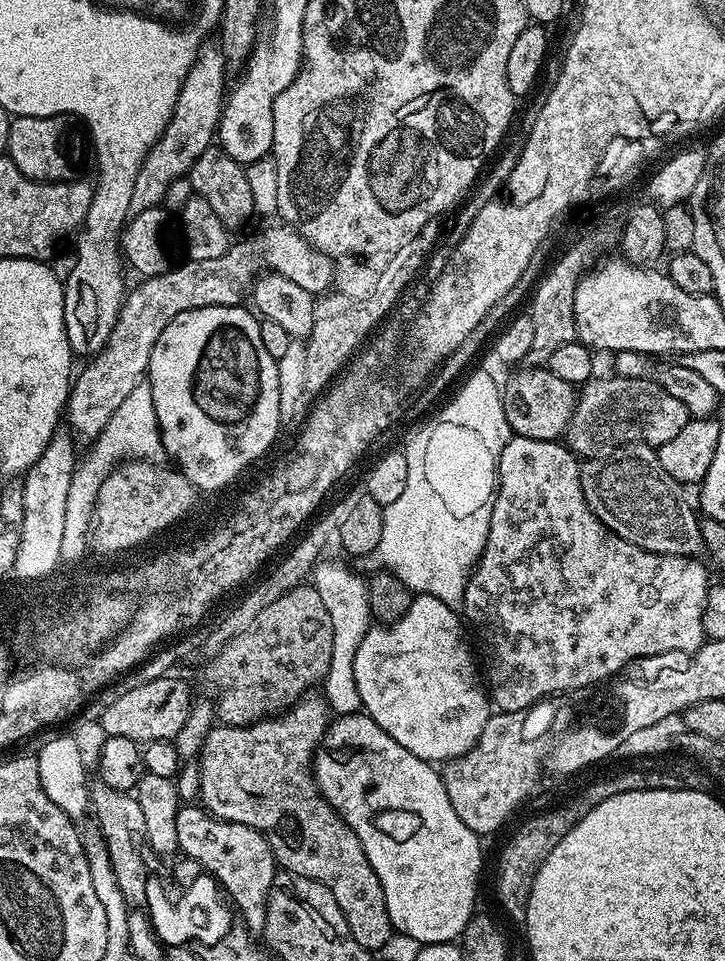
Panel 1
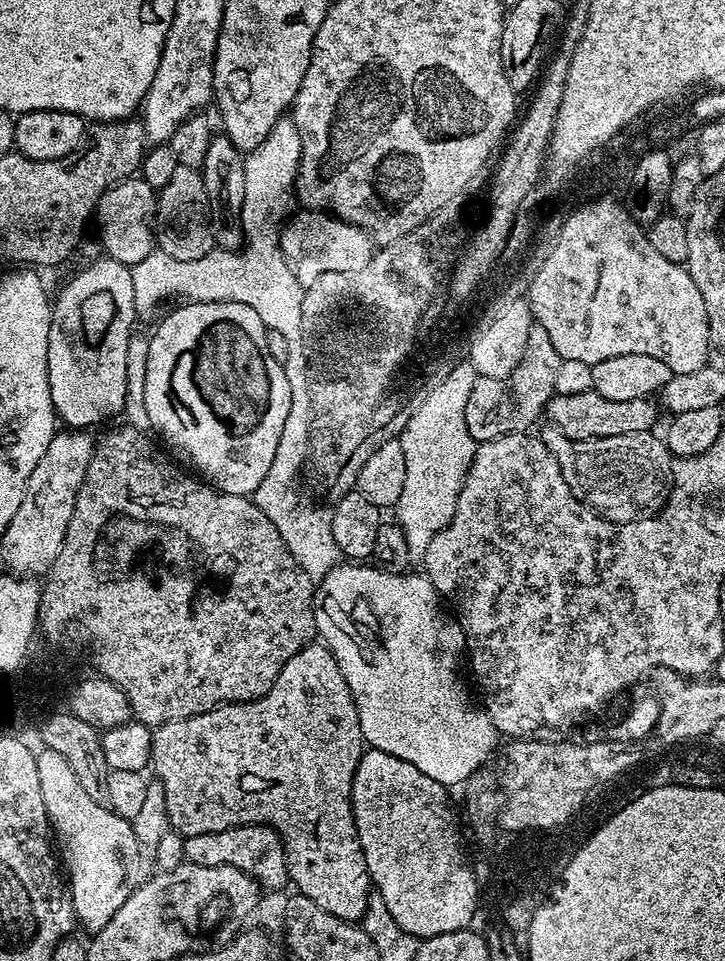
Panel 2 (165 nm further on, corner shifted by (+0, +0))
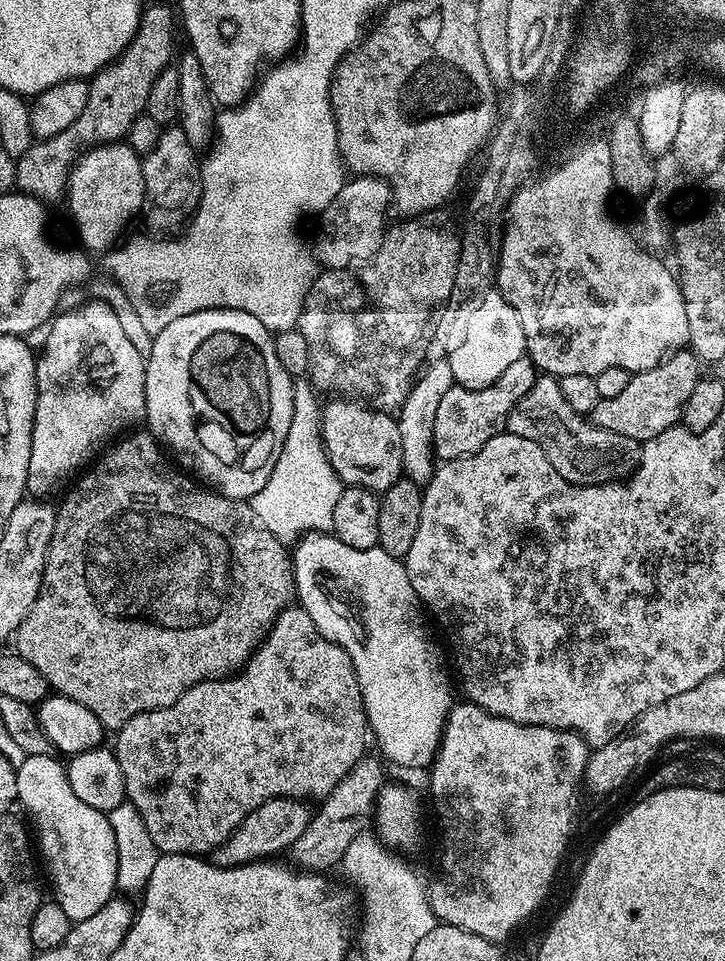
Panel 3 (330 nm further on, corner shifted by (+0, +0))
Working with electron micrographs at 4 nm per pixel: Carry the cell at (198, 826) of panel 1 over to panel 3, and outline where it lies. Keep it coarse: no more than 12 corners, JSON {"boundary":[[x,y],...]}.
{"boundary":[[303,799],[262,802],[210,859],[219,868],[276,858],[314,815]]}

